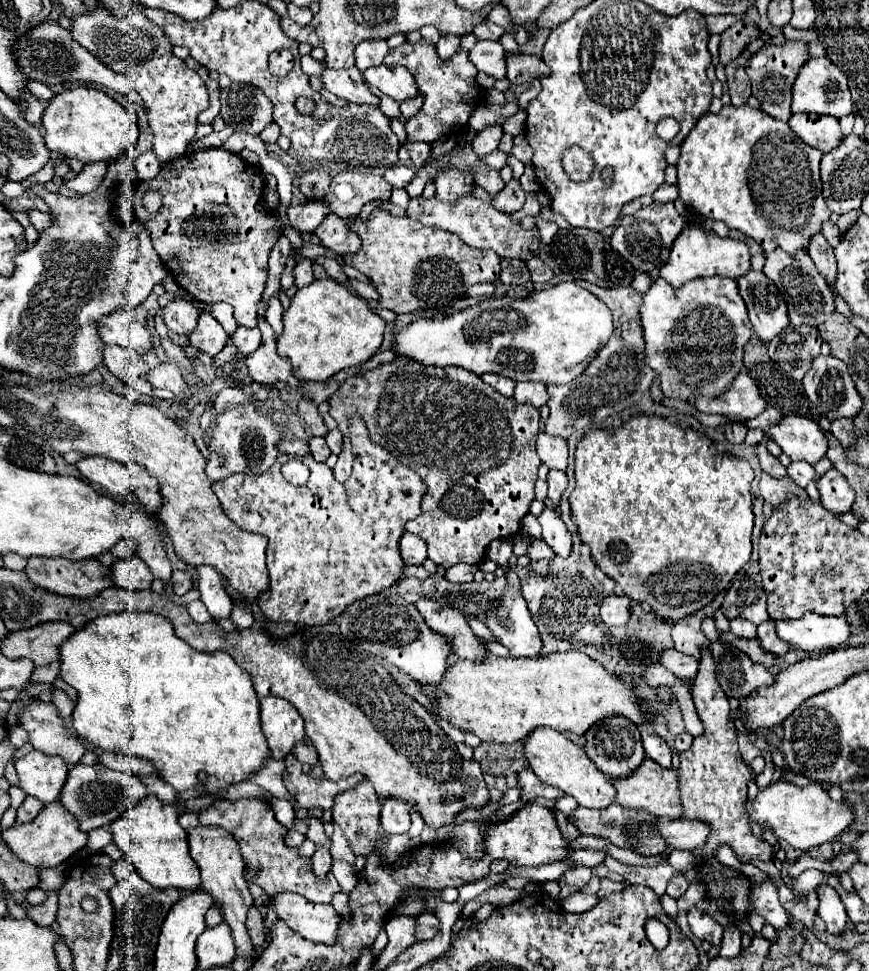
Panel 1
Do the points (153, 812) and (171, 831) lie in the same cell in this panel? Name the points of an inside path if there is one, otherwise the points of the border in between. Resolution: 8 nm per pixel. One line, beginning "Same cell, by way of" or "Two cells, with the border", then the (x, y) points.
Same cell, by way of (169, 831)

